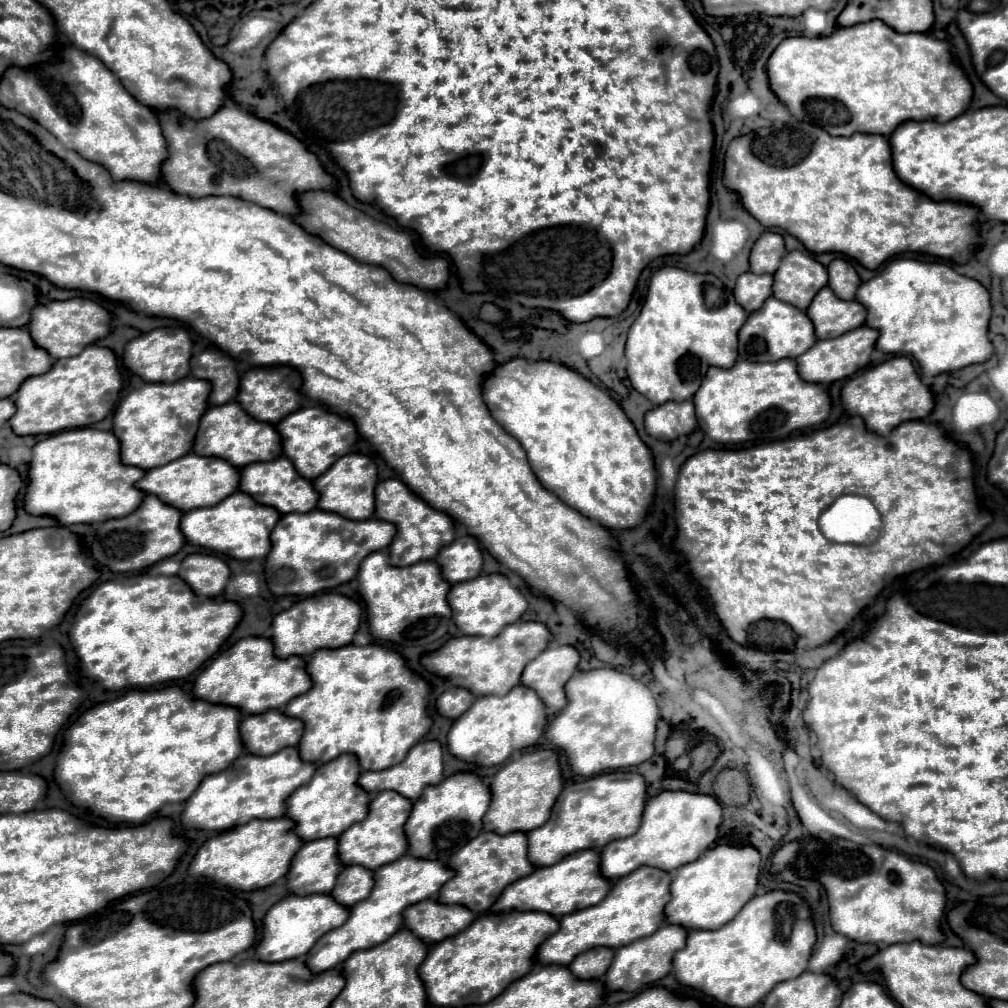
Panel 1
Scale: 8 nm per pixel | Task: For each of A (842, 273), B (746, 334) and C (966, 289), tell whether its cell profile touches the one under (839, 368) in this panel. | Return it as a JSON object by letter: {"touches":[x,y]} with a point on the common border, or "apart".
{"A":"apart","B":{"touches":[807,350]},"C":{"touches":[877,331]}}

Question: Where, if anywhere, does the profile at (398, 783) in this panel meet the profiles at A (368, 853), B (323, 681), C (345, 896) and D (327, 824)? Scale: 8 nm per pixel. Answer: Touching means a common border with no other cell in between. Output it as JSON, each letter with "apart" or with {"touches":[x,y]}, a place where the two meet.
{"A":{"touches":[395,791]},"B":{"touches":[396,763]},"C":"apart","D":{"touches":[361,786]}}

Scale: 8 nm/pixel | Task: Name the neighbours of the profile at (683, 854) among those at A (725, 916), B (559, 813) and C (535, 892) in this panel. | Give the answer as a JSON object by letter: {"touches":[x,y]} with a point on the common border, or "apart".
{"A":{"touches":[693,860]},"B":{"touches":[628,835]},"C":{"touches":[601,871]}}

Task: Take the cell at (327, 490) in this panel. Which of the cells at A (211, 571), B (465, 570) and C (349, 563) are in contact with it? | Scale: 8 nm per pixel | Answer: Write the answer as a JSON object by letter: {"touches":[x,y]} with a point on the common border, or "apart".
{"A":"apart","B":"apart","C":{"touches":[343,515]}}

